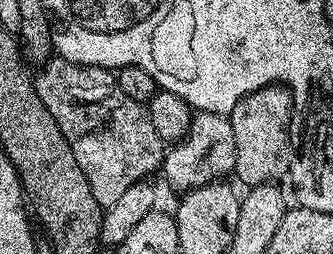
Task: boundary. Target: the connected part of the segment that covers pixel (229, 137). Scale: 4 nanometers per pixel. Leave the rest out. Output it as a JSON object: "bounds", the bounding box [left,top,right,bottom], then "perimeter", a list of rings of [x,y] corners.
{"bounds":[160,111,235,194],"perimeter":[[[194,111],[187,134],[166,151],[160,171],[165,172],[166,182],[177,191],[177,194],[184,194],[204,184],[224,181],[228,177],[225,175],[230,175],[234,166],[235,130],[231,130],[228,116]]]}

